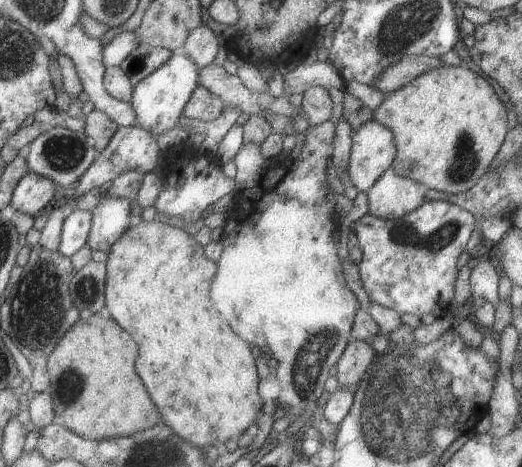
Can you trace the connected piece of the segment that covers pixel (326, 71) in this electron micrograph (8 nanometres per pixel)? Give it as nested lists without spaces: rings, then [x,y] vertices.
[[[328,61],[294,66],[283,76],[283,93],[289,96],[297,91],[303,94],[313,86],[344,90],[344,85],[344,79],[339,75],[339,71]]]

